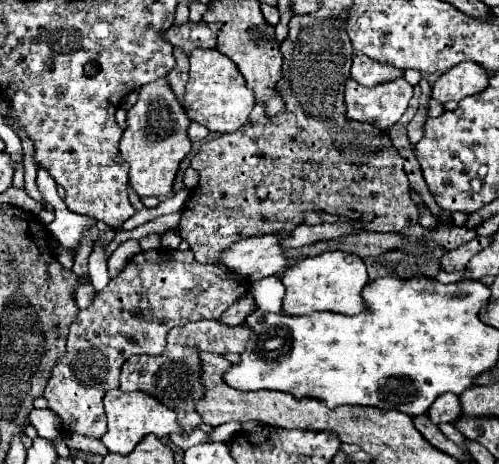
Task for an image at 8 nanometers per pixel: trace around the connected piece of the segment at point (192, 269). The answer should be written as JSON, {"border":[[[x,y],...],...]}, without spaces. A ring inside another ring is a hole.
{"border":[[[158,248],[158,250],[150,250],[150,252],[140,252],[140,254],[136,254],[134,260],[130,260],[130,262],[124,266],[124,270],[122,270],[116,278],[112,278],[112,280],[108,282],[108,286],[106,286],[102,292],[96,294],[94,302],[92,302],[86,310],[80,310],[78,316],[76,316],[76,320],[70,324],[68,342],[66,342],[66,346],[68,346],[68,348],[66,348],[66,354],[64,354],[64,356],[58,360],[58,364],[54,366],[52,376],[50,376],[50,380],[48,380],[48,384],[46,384],[46,390],[44,390],[44,394],[42,394],[42,396],[48,400],[48,408],[60,416],[60,420],[62,420],[62,434],[66,434],[66,436],[68,436],[68,434],[80,434],[80,436],[88,436],[88,438],[100,438],[100,436],[104,436],[104,432],[106,432],[106,420],[104,420],[104,404],[102,404],[102,398],[104,398],[106,390],[118,388],[118,376],[120,376],[122,364],[124,364],[130,356],[134,356],[134,354],[160,354],[160,352],[164,350],[164,344],[166,344],[166,334],[168,334],[174,326],[182,326],[182,324],[186,324],[186,322],[210,320],[210,318],[212,318],[212,320],[218,320],[220,314],[222,314],[230,304],[234,304],[238,298],[242,298],[242,296],[248,292],[248,288],[250,288],[248,284],[250,284],[248,280],[244,280],[242,276],[236,276],[234,272],[228,272],[228,268],[224,268],[224,266],[198,264],[198,262],[194,260],[192,252],[188,252],[188,250]]]}

